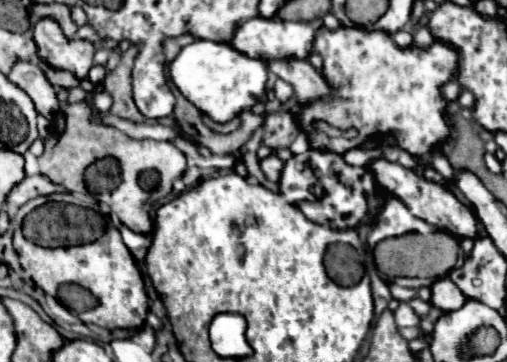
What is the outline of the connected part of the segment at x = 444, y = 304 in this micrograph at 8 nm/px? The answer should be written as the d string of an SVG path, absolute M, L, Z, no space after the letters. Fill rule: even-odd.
M450 278L436 280L430 290L432 290L430 304L436 306L436 308L440 308L440 310L452 312L452 310L462 308L462 304L466 302L466 296L462 296L460 288L456 284L450 284Z

